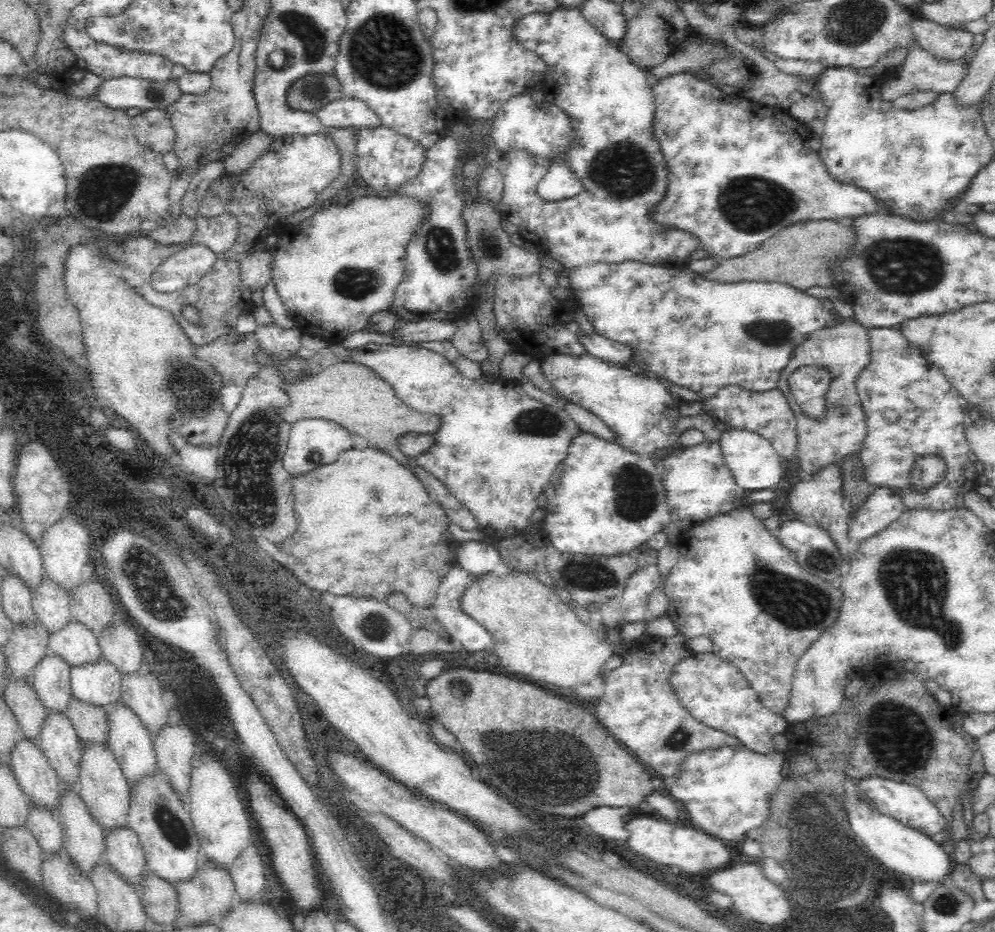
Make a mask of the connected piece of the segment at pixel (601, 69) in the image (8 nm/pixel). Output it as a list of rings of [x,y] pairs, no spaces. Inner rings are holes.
[[[564,8],[554,14],[532,14],[518,22],[518,40],[536,50],[550,66],[544,86],[544,94],[552,96],[556,104],[568,118],[568,130],[562,148],[552,148],[546,156],[514,150],[508,152],[498,164],[498,172],[504,180],[504,198],[500,212],[504,220],[518,226],[518,242],[534,242],[540,248],[548,248],[550,254],[560,256],[566,268],[578,266],[582,262],[618,262],[624,258],[634,258],[638,262],[688,268],[690,256],[702,248],[702,238],[694,230],[684,230],[680,226],[658,222],[658,206],[662,206],[670,192],[670,168],[666,156],[662,154],[662,140],[656,134],[658,104],[654,98],[654,86],[648,82],[644,68],[632,62],[632,56],[622,52],[616,42],[602,36],[582,14],[582,8]],[[552,166],[566,166],[572,176],[580,182],[580,192],[562,202],[542,202],[534,194],[534,186],[550,172]]]

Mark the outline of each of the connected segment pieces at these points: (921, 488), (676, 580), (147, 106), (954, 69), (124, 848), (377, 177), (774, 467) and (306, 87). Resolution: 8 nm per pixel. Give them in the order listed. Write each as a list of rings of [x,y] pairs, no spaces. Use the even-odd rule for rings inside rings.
[[[920,454],[908,472],[908,490],[914,494],[926,494],[936,488],[948,476],[948,460],[936,454]]]
[[[738,506],[716,514],[698,526],[686,526],[680,538],[682,550],[672,568],[666,570],[664,584],[660,588],[670,602],[666,616],[688,640],[706,636],[712,642],[712,654],[728,664],[734,664],[746,678],[750,690],[756,692],[758,700],[774,714],[782,714],[786,706],[790,706],[790,698],[794,694],[794,674],[798,662],[840,618],[844,590],[834,588],[832,582],[814,574],[806,574],[798,564],[796,554],[792,554],[778,534],[772,532],[764,520],[756,518],[750,508]]]
[[[114,76],[106,80],[96,98],[112,108],[140,108],[140,110],[168,110],[184,92],[178,78],[154,76]]]
[[[914,32],[910,34],[906,50],[908,50],[908,56],[906,56],[906,64],[902,66],[900,74],[882,86],[884,106],[888,106],[892,100],[896,100],[904,94],[912,94],[912,92],[942,92],[942,94],[952,92],[956,86],[960,86],[960,82],[968,76],[968,72],[972,68],[972,62],[966,58],[966,54],[954,56],[954,58],[936,58],[934,52],[930,52],[922,46],[920,38]],[[914,86],[920,86],[920,88],[914,88]]]
[[[104,824],[102,832],[104,850],[100,852],[100,858],[114,864],[138,888],[140,876],[146,866],[140,836],[128,824]]]
[[[360,128],[358,130],[358,148],[356,148],[356,180],[362,188],[372,188],[376,192],[384,190],[400,190],[402,186],[408,186],[426,170],[426,162],[430,160],[430,148],[424,148],[422,142],[410,138],[410,134],[402,134],[394,128]]]
[[[730,430],[730,432],[722,434],[720,444],[722,444],[726,464],[734,472],[738,486],[742,486],[744,490],[750,490],[754,494],[754,492],[762,492],[762,490],[772,490],[782,482],[782,478],[784,478],[782,456],[776,452],[776,448],[768,440],[760,438],[758,434]]]
[[[308,74],[298,82],[294,82],[288,92],[290,106],[304,110],[310,116],[314,116],[314,112],[318,112],[322,106],[332,104],[340,98],[344,98],[344,92],[336,76]]]

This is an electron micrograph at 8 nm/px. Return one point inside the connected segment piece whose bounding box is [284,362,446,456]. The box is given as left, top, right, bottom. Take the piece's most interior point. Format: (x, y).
(353, 395)

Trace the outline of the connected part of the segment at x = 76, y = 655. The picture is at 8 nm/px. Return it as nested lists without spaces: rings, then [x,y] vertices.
[[[70,618],[64,626],[56,626],[50,636],[48,650],[56,656],[62,656],[72,666],[94,662],[102,656],[98,634],[94,634],[90,626],[78,622],[76,618]]]

